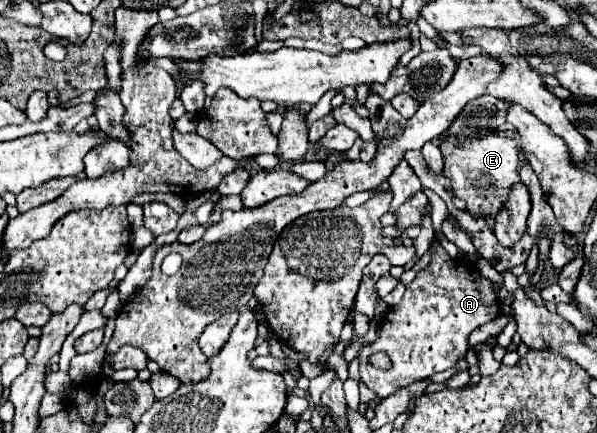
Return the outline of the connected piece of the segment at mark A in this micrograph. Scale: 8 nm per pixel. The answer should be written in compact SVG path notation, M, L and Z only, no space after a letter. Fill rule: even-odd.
M437 246L429 268L417 272L415 280L411 284L407 284L407 290L405 290L405 296L401 298L401 302L397 306L389 308L387 318L381 324L379 340L375 344L361 348L361 352L359 352L361 380L365 382L365 386L369 390L373 390L377 394L377 398L383 400L383 398L391 396L393 392L397 392L399 388L409 386L411 382L417 382L421 378L435 374L435 372L447 370L447 368L455 366L455 362L461 356L465 356L465 352L469 350L467 336L475 328L495 320L497 316L499 316L499 302L497 302L495 294L491 292L491 282L487 278L483 278L477 270L473 270L465 260L453 260L453 258L449 258L449 254L441 246ZM371 350L389 350L389 358L393 362L393 368L391 370L373 368L369 364Z

